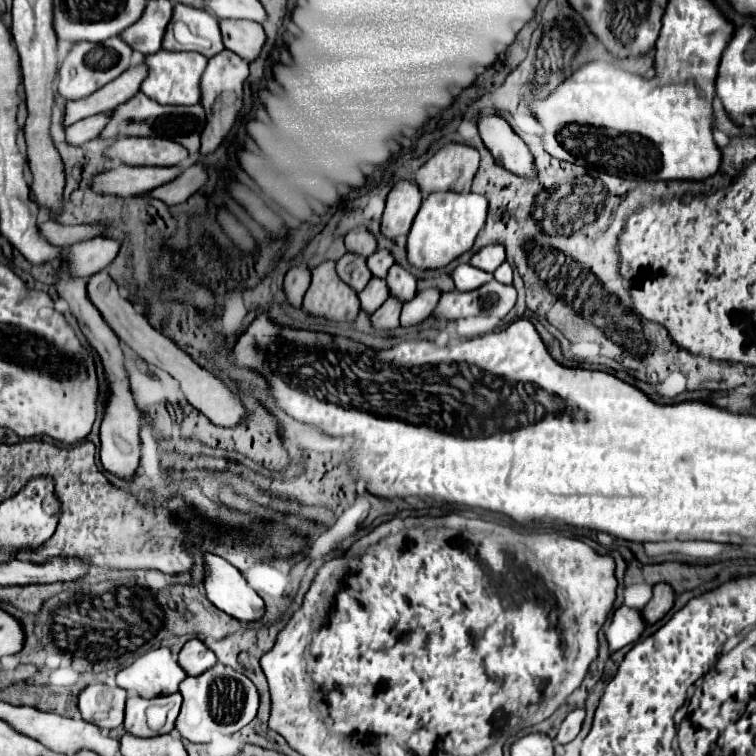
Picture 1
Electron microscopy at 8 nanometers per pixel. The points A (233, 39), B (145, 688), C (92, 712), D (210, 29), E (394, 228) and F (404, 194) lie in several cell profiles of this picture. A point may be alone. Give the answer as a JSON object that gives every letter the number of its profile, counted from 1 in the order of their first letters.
{"A":1,"B":2,"C":3,"D":4,"E":5,"F":5}

